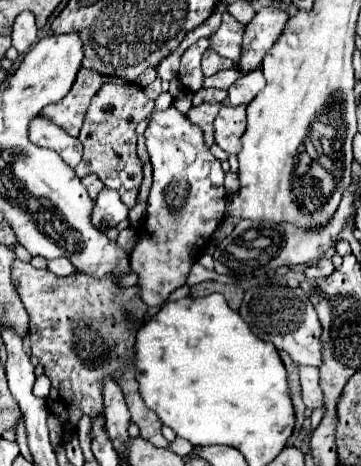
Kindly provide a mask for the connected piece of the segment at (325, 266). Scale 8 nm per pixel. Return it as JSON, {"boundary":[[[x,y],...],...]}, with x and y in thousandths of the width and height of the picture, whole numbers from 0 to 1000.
{"boundary":[[[898,554],[898,558],[881,558],[870,562],[853,579],[848,579],[848,597],[903,597],[925,584],[925,571],[920,571],[920,558]]]}

